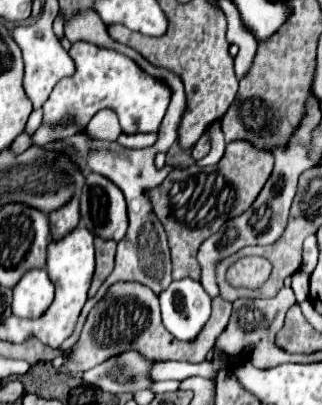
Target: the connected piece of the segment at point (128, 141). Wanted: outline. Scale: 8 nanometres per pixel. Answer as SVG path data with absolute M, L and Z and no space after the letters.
M122 133L118 137L118 141L122 143L122 147L142 149L142 147L150 147L156 141L156 133L136 133L131 135Z

